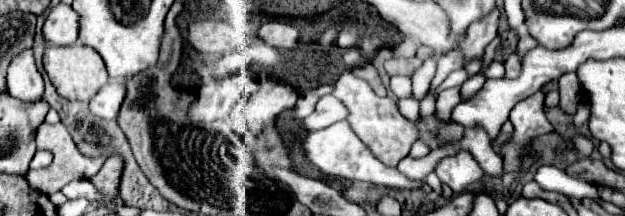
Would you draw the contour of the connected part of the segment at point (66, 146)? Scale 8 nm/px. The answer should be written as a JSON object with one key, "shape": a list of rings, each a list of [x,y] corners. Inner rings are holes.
{"shape":[[[41,123],[37,127],[37,133],[35,133],[35,141],[37,141],[37,149],[47,149],[53,153],[53,161],[50,166],[39,172],[36,170],[29,170],[26,174],[26,179],[32,189],[40,190],[43,193],[49,195],[49,193],[55,193],[59,191],[59,187],[67,185],[69,181],[73,179],[91,179],[93,175],[97,175],[97,171],[101,169],[105,157],[95,157],[95,159],[89,159],[85,155],[81,155],[71,139],[71,135],[67,133],[65,125],[63,123],[57,123],[57,125],[49,125],[49,123]]]}

